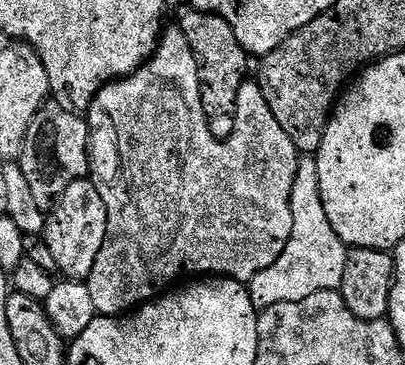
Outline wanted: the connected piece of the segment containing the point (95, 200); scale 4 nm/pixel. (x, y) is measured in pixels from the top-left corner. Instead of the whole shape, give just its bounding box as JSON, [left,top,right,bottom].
[45,178,107,280]

